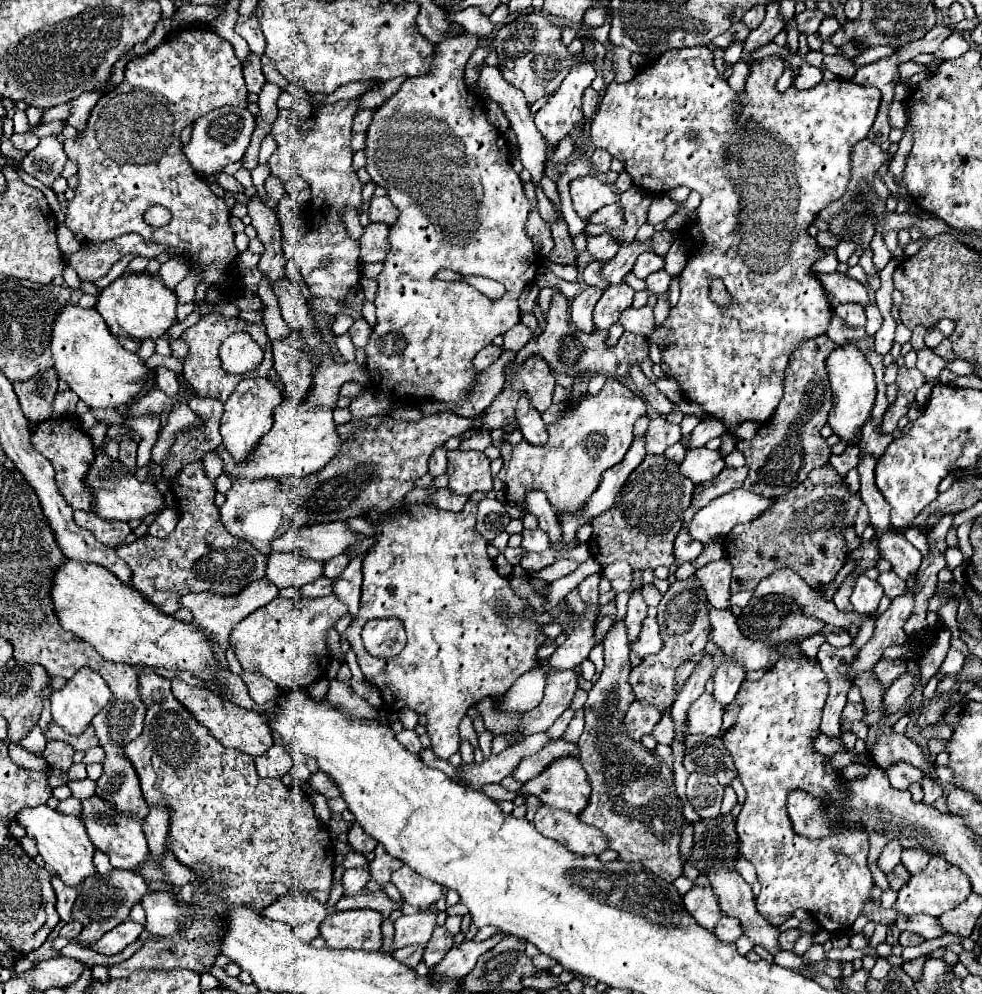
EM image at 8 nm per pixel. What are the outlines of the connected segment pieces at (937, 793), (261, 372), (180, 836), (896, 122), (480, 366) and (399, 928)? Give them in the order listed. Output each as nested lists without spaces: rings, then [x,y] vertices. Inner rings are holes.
[[[923,779],[923,793],[925,793],[925,797],[923,797],[923,803],[925,805],[935,805],[935,801],[943,795],[943,787],[939,785],[939,783],[935,783],[935,781],[931,781],[931,779]]]
[[[209,313],[209,315],[203,315],[201,319],[199,319],[199,323],[195,323],[193,327],[189,327],[189,329],[185,329],[183,331],[183,335],[181,335],[185,341],[187,341],[187,345],[189,345],[189,353],[187,353],[187,357],[185,357],[185,367],[183,367],[183,375],[185,375],[185,379],[189,381],[189,385],[197,391],[197,395],[209,395],[209,397],[215,397],[215,399],[219,399],[219,401],[227,401],[227,397],[235,391],[235,387],[237,387],[237,383],[241,383],[241,379],[255,379],[255,377],[265,377],[265,373],[269,373],[271,369],[273,369],[273,353],[271,353],[271,341],[269,341],[269,337],[267,337],[267,333],[265,333],[265,327],[263,325],[253,325],[253,323],[247,323],[247,321],[243,321],[243,319],[239,319],[239,317],[233,317],[233,319],[227,319],[227,317],[223,317],[223,315],[219,315],[219,313]],[[237,329],[243,329],[243,331],[247,331],[251,337],[253,337],[253,341],[263,349],[263,353],[265,353],[265,357],[263,357],[263,361],[261,361],[261,365],[257,367],[257,369],[253,369],[253,371],[249,371],[249,373],[245,373],[245,375],[231,375],[231,373],[227,373],[223,367],[221,367],[221,361],[219,361],[219,347],[221,347],[221,343],[223,343],[223,339],[227,339],[233,331],[237,331]]]
[[[137,667],[139,695],[147,707],[143,733],[125,745],[125,757],[133,761],[133,769],[141,781],[141,791],[149,807],[165,807],[171,815],[167,849],[183,863],[199,873],[199,881],[179,889],[179,897],[193,901],[197,907],[191,911],[191,927],[173,937],[161,941],[147,941],[131,959],[111,965],[109,977],[127,977],[137,969],[175,969],[185,967],[195,973],[207,971],[219,955],[223,937],[223,909],[235,905],[247,905],[261,911],[289,889],[319,889],[327,891],[333,879],[335,851],[327,827],[315,817],[313,801],[298,786],[287,787],[281,779],[261,779],[257,775],[251,755],[237,749],[223,747],[211,737],[209,729],[195,721],[195,717],[173,697],[171,683],[157,675],[151,667]]]
[[[894,101],[889,110],[889,121],[891,128],[903,130],[907,124],[908,118],[906,108],[903,102]]]
[[[489,345],[489,347],[485,347],[485,349],[479,351],[479,355],[477,355],[475,361],[473,361],[473,367],[475,367],[477,371],[485,371],[491,363],[495,363],[495,361],[501,357],[501,353],[503,353],[503,347]]]
[[[421,909],[411,917],[399,917],[395,925],[393,947],[405,947],[413,943],[427,943],[433,935],[433,927],[437,927],[439,909]]]

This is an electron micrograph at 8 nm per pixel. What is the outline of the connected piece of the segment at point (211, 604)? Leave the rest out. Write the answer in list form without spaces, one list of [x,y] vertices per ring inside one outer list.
[[[261,579],[259,583],[251,583],[249,587],[245,587],[245,591],[241,591],[239,595],[233,597],[223,597],[223,595],[211,595],[211,593],[187,593],[181,597],[181,607],[189,609],[193,613],[193,623],[197,629],[201,629],[215,645],[219,645],[223,651],[227,651],[229,647],[229,633],[233,631],[233,627],[243,621],[251,611],[267,605],[269,601],[273,601],[279,595],[279,589],[273,587],[273,583],[269,583],[267,579]]]

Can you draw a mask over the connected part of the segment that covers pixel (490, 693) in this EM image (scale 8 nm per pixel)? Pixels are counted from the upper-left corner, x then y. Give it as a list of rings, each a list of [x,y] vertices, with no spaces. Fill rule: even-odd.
[[[403,501],[403,505],[399,509],[393,509],[393,511],[371,511],[369,515],[365,515],[365,519],[369,523],[375,525],[375,543],[373,547],[365,553],[363,557],[363,579],[365,579],[365,585],[361,589],[361,609],[359,609],[359,615],[357,615],[357,621],[353,623],[353,627],[349,627],[345,631],[345,639],[351,643],[351,648],[357,655],[357,661],[359,661],[359,667],[365,675],[365,681],[373,687],[377,687],[381,691],[381,697],[385,701],[385,705],[393,707],[395,705],[395,711],[399,709],[413,709],[417,713],[425,713],[427,719],[429,719],[429,725],[427,725],[427,733],[429,733],[429,739],[431,740],[431,751],[439,757],[439,759],[449,759],[453,753],[459,751],[459,743],[461,743],[461,737],[459,737],[459,721],[463,719],[463,715],[467,713],[469,707],[473,707],[479,699],[483,697],[501,697],[511,685],[513,681],[523,675],[525,671],[537,667],[537,649],[543,645],[545,641],[545,633],[541,631],[541,623],[533,621],[533,619],[527,619],[523,617],[523,609],[529,605],[525,599],[517,597],[511,589],[509,589],[509,583],[505,577],[501,577],[493,565],[493,561],[489,559],[487,555],[487,541],[481,539],[481,535],[475,531],[475,519],[477,519],[477,501],[467,501],[463,511],[459,513],[453,513],[453,511],[443,511],[431,503],[407,503]],[[391,617],[397,617],[401,619],[401,623],[405,625],[405,631],[407,631],[407,645],[405,649],[391,657],[391,659],[379,659],[379,657],[373,657],[366,651],[361,638],[361,625],[369,619],[391,619]]]

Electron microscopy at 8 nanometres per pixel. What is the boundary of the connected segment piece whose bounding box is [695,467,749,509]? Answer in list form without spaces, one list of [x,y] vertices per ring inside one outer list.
[[[737,467],[737,469],[723,469],[719,473],[719,483],[715,483],[711,489],[707,489],[703,495],[697,495],[697,509],[705,507],[709,501],[713,501],[715,497],[723,495],[723,493],[729,493],[729,491],[735,491],[735,489],[741,489],[743,487],[743,479],[745,475],[749,475],[749,469],[747,467]]]

